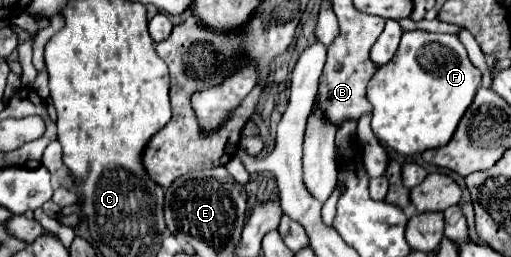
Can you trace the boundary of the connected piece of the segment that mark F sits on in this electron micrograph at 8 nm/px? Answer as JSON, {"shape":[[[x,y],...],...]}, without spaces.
{"shape":[[[407,31],[401,37],[395,57],[377,69],[367,85],[367,99],[373,105],[373,133],[377,139],[401,155],[423,153],[425,149],[437,149],[449,143],[463,113],[473,103],[473,97],[481,85],[481,71],[469,61],[467,51],[457,35],[429,33],[429,31]]]}

